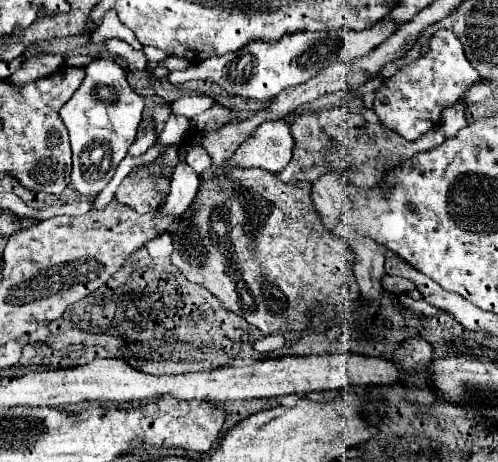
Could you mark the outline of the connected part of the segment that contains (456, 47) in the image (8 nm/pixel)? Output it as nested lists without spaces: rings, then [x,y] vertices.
[[[439,30],[431,38],[431,50],[417,62],[403,66],[385,82],[385,86],[375,90],[369,106],[379,116],[381,124],[385,124],[389,130],[401,134],[407,140],[417,140],[427,130],[431,130],[439,122],[441,112],[447,106],[453,106],[463,90],[477,80],[481,78],[465,58],[457,36],[451,30]]]

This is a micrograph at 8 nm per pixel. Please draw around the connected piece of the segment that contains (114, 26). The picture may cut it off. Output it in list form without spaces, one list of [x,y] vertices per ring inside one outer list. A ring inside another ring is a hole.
[[[109,10],[109,18],[105,18],[101,22],[101,26],[89,36],[89,40],[93,44],[99,44],[107,38],[119,38],[119,40],[125,40],[127,44],[131,44],[135,50],[141,50],[141,44],[139,40],[135,38],[135,34],[117,18],[117,12],[115,10]]]

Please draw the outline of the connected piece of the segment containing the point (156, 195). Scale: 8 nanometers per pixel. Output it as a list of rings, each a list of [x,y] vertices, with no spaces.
[[[141,170],[139,174],[129,174],[121,182],[115,196],[119,202],[133,206],[139,214],[145,214],[145,212],[151,212],[161,202],[163,198],[161,192],[167,192],[167,190],[169,190],[167,178],[161,178],[157,184],[153,184],[149,180],[147,170]]]

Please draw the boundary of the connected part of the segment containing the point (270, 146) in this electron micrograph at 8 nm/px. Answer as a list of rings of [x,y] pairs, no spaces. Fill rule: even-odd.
[[[285,120],[263,122],[255,128],[251,138],[235,150],[231,160],[223,162],[207,182],[213,182],[219,174],[225,174],[233,168],[265,168],[269,172],[281,172],[291,160],[293,138],[289,132],[289,124]]]

